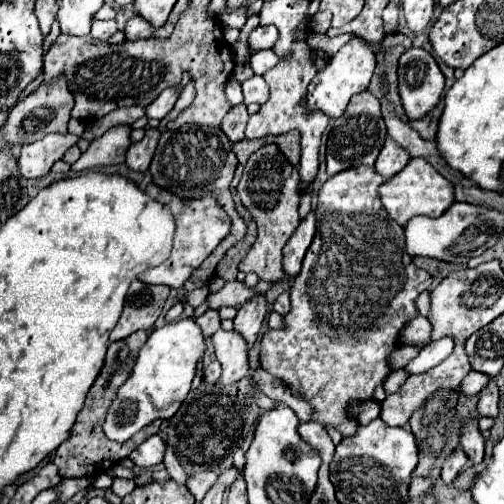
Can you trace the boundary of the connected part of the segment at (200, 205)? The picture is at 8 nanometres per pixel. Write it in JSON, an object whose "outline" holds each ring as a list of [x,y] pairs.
{"outline":[[[152,181],[146,185],[146,193],[156,201],[172,207],[172,213],[176,217],[176,235],[172,255],[162,265],[140,273],[138,279],[150,285],[162,283],[180,289],[192,277],[192,273],[204,263],[204,259],[208,259],[208,255],[220,245],[220,241],[230,233],[230,217],[226,215],[226,211],[222,211],[222,205],[218,205],[218,201],[210,197],[210,193],[206,193],[206,197],[196,197],[194,201],[180,201],[180,197],[174,197],[166,189],[158,189],[158,185],[154,185]]]}

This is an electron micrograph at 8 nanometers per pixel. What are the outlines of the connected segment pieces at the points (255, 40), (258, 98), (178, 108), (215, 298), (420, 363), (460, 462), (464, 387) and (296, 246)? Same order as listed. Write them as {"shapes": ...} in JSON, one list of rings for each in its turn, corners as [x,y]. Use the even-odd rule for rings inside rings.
{"shapes":[[[[258,25],[250,33],[248,43],[250,43],[252,51],[262,51],[262,49],[272,49],[276,39],[278,39],[278,29],[274,25]]],[[[254,75],[252,79],[244,81],[242,91],[244,91],[244,105],[250,105],[250,103],[260,105],[268,99],[268,85],[262,75]]],[[[190,81],[181,92],[177,102],[175,103],[173,109],[167,114],[167,116],[160,121],[157,127],[161,131],[166,130],[166,125],[169,121],[176,118],[184,109],[186,109],[194,100],[196,95],[194,83]]],[[[228,281],[228,283],[224,283],[224,287],[220,291],[208,295],[208,303],[212,309],[220,309],[220,307],[240,309],[244,305],[244,301],[248,301],[254,295],[256,295],[256,289],[250,289],[240,281]]],[[[440,337],[438,341],[430,341],[428,345],[422,347],[420,355],[406,365],[406,371],[412,373],[412,375],[430,371],[438,363],[442,363],[452,353],[452,349],[454,349],[454,339],[452,337]]],[[[458,447],[458,449],[446,459],[446,463],[442,465],[442,481],[444,481],[444,483],[452,483],[454,477],[464,469],[466,463],[468,463],[468,457],[466,457],[466,453]]],[[[470,371],[466,375],[466,379],[460,383],[460,391],[464,395],[476,395],[476,393],[480,393],[484,389],[486,383],[490,383],[490,377],[486,377],[482,373],[476,373],[476,371]]],[[[310,211],[306,215],[306,219],[300,221],[300,225],[298,225],[296,233],[290,237],[290,241],[286,243],[286,249],[284,249],[284,271],[288,275],[298,275],[300,273],[304,253],[310,247],[310,243],[314,239],[314,233],[316,233],[316,213]]]]}

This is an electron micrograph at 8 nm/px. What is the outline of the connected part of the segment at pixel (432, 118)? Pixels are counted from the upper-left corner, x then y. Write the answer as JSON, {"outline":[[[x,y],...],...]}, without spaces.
{"outline":[[[442,103],[438,105],[438,109],[434,109],[434,111],[430,111],[428,113],[428,117],[422,117],[422,119],[418,119],[418,121],[410,121],[410,125],[420,133],[420,135],[424,135],[424,139],[430,139],[430,141],[434,141],[436,139],[436,133],[438,133],[438,121],[440,121],[440,115],[442,115]]]}

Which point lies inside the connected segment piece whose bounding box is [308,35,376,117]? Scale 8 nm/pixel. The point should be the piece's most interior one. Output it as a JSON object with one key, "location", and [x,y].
{"location":[349,72]}

